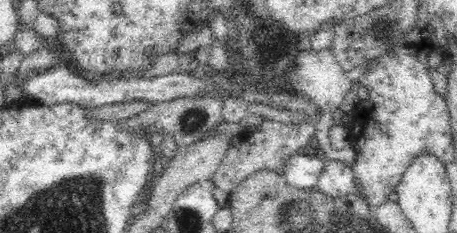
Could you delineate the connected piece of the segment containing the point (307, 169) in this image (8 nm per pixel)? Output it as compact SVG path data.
M296 152L286 160L284 177L287 182L302 190L315 189L326 160L327 158L321 154L305 155Z

